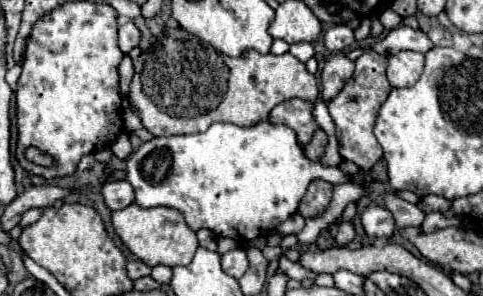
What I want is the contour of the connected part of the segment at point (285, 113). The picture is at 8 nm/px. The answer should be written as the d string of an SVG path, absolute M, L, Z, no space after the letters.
M300 98L284 100L270 110L268 120L272 120L272 124L284 124L284 126L292 128L296 132L298 144L304 148L310 142L310 138L314 136L314 132L320 128L312 116L314 104L316 102L308 102L308 100L300 100Z

